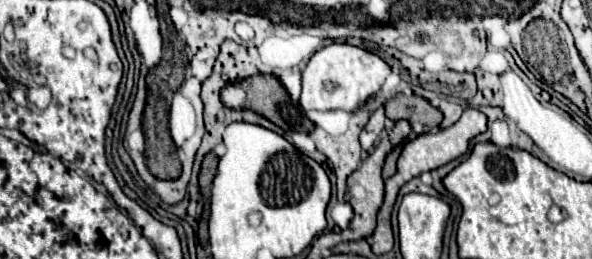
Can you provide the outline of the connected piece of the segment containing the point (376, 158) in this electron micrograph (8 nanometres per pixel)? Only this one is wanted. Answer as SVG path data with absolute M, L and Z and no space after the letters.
M400 119L400 121L390 123L390 125L384 129L382 141L374 147L374 151L372 151L366 159L362 159L360 167L348 177L348 203L350 203L352 209L354 209L354 217L352 217L348 229L342 233L342 237L336 237L336 243L338 243L338 241L366 239L366 237L372 235L372 231L374 231L374 227L376 227L376 213L378 213L378 209L380 209L380 205L382 205L382 199L384 199L384 181L382 181L382 175L380 175L382 165L384 165L384 157L386 157L386 153L388 153L394 145L398 145L398 143L400 143L404 137L408 137L408 135L410 135L410 123L408 123L408 121Z

